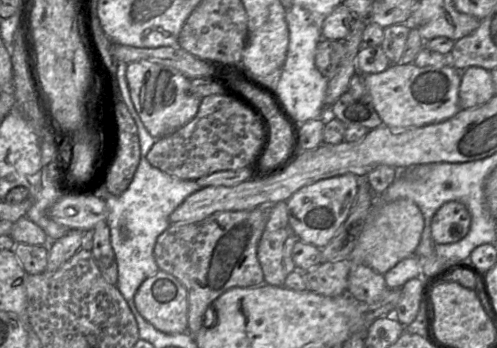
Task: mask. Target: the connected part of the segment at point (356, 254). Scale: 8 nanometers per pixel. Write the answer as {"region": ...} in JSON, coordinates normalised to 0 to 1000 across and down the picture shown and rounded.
{"region":[[[823,572],[746,598],[718,698],[698,739],[710,756],[732,756],[763,787],[773,790],[807,747],[833,730],[853,658],[853,624],[843,595]]]}

